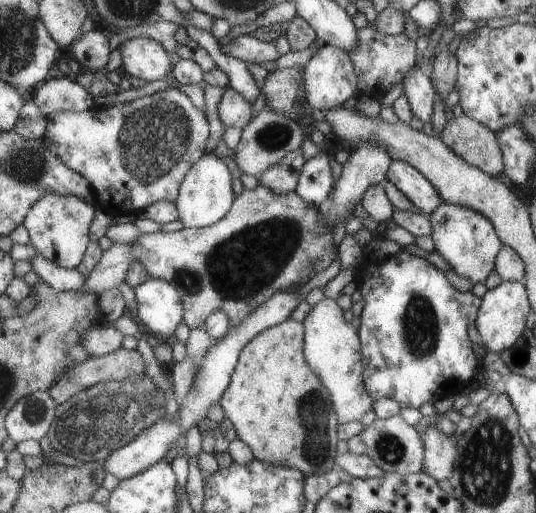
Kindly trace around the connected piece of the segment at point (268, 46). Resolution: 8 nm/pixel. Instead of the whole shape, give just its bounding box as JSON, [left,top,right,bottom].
[220,34,280,65]

